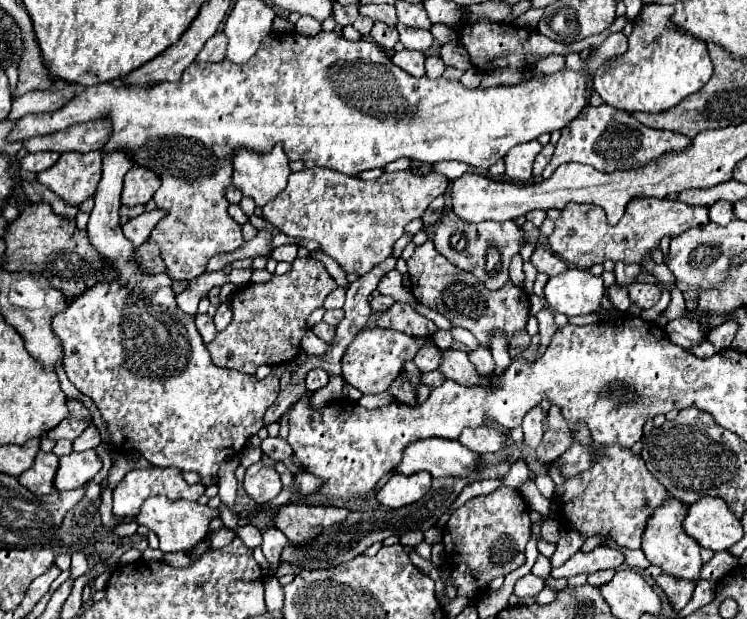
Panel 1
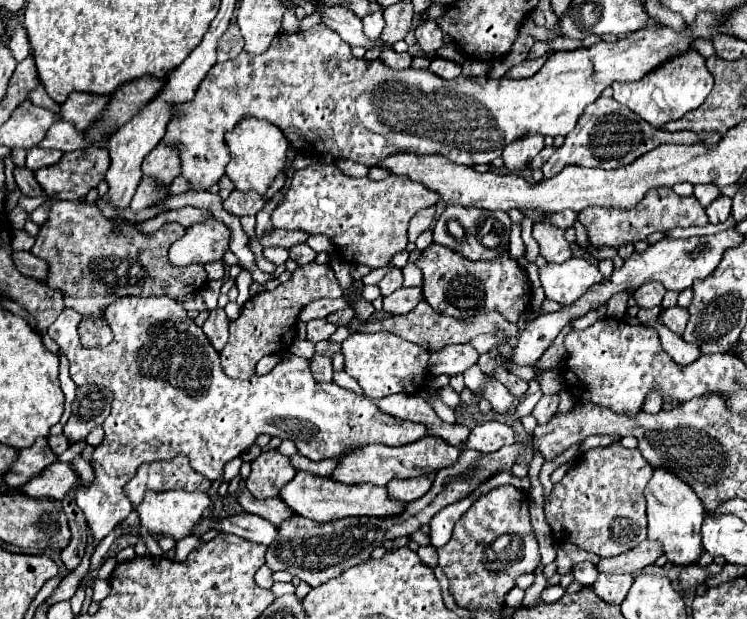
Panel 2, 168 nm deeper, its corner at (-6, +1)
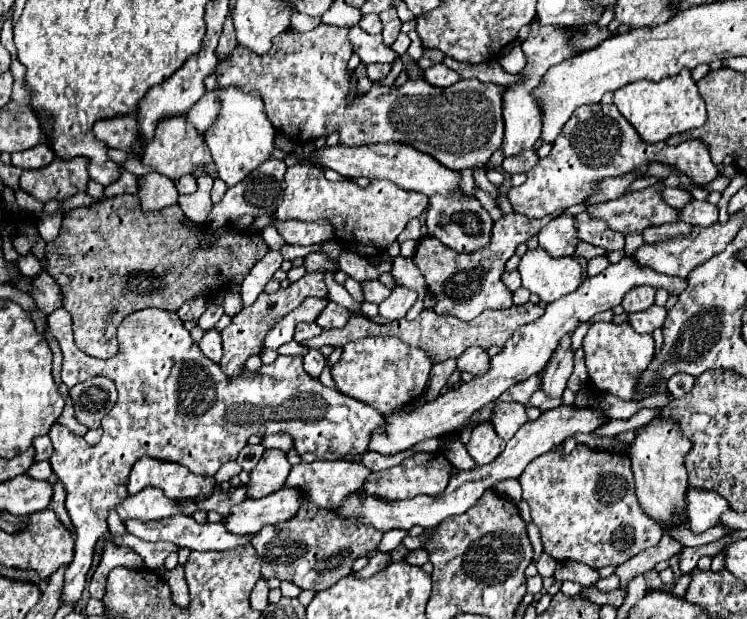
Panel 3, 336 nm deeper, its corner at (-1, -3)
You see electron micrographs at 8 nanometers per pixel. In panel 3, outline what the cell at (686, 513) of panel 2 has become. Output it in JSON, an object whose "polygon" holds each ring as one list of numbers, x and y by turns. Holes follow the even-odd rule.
{"polygon":[[656,417,640,431,640,435,636,435,636,441,632,443,628,453,632,459,636,497,640,501,640,507,652,521,658,521,664,529,688,525,688,515,686,515,688,479,684,467,684,455,688,451,690,451,690,443,686,437,680,435,676,425,668,421,660,421,660,417]]}

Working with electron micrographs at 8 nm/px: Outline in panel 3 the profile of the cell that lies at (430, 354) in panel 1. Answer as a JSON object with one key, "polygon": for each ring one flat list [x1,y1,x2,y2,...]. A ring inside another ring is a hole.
{"polygon":[[480,347,466,349,458,359,456,359,456,369,462,373,472,373,472,375,482,375,488,369,488,353]]}

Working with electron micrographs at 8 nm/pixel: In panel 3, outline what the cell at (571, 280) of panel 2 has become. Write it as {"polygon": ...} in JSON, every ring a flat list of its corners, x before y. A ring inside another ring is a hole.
{"polygon":[[540,247,526,251,518,271,522,275,522,287,546,303,574,293,582,283,582,265,574,257,552,259]]}

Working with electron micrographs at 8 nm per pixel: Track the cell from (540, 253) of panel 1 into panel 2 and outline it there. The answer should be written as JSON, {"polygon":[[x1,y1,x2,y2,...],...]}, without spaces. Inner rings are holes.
{"polygon":[[549,221,547,223,537,223,533,227,533,239,539,243,541,255,549,263,563,263,573,255,569,243,565,241,565,231,555,227]]}

